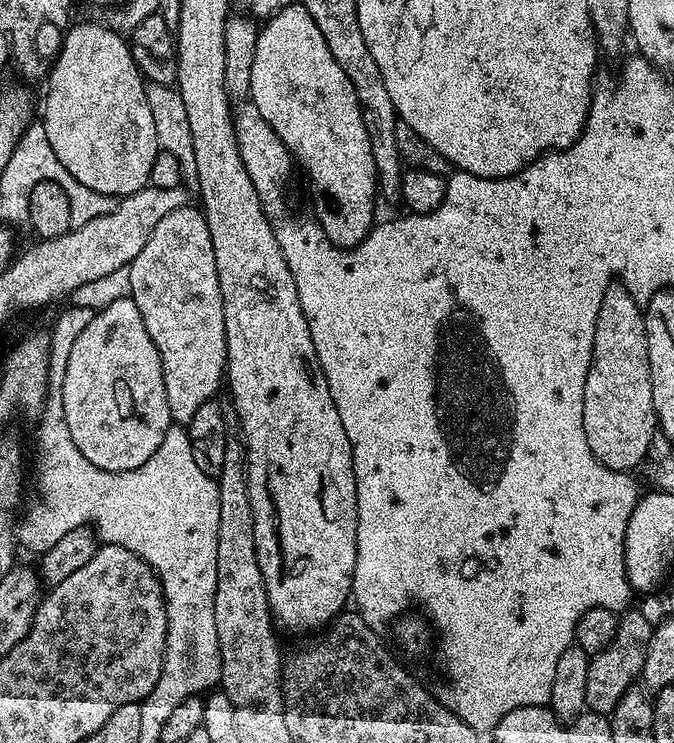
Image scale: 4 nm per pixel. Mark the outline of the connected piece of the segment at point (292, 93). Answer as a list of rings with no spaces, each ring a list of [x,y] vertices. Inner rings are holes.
[[[294,2],[286,6],[276,15],[267,17],[265,24],[268,25],[259,29],[258,46],[254,50],[250,103],[258,106],[262,118],[266,118],[274,134],[282,138],[295,163],[308,171],[308,180],[312,183],[312,204],[316,207],[314,216],[326,238],[330,238],[330,242],[338,248],[353,248],[374,227],[378,201],[374,150],[370,150],[370,134],[366,134],[366,122],[362,122],[358,94],[350,78],[346,78],[346,70],[334,62],[334,54],[330,54],[330,46],[326,46],[322,30],[318,30],[303,3]]]

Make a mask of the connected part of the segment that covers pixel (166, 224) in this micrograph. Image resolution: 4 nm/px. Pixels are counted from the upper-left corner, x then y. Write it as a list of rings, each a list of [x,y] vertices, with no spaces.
[[[185,206],[170,211],[158,223],[138,256],[127,266],[130,278],[127,287],[130,299],[142,310],[142,322],[154,338],[162,358],[162,378],[166,382],[166,402],[177,425],[187,425],[198,414],[198,406],[217,395],[226,380],[228,351],[226,350],[226,318],[224,296],[218,286],[218,266],[214,262],[214,242],[210,238],[208,223],[199,207]]]

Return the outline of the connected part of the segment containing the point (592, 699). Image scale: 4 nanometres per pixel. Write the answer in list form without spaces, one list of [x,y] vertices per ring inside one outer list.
[[[625,611],[617,619],[616,633],[612,641],[589,659],[586,674],[586,705],[591,711],[611,714],[629,688],[640,680],[640,671],[646,662],[646,646],[650,646],[654,624],[643,611],[632,611]]]

